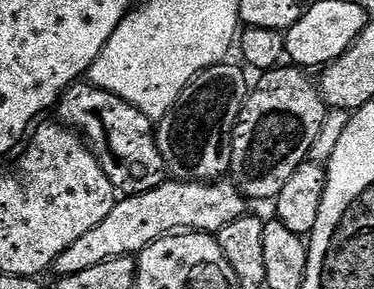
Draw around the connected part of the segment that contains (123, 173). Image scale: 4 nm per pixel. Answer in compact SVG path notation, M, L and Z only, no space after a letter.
M75 83L59 97L56 106L57 113L57 120L61 124L81 134L86 144L94 152L94 158L100 163L104 175L108 175L112 187L119 194L131 197L147 193L160 187L162 182L167 180L166 164L158 150L155 122L147 119L136 107L132 107L132 103L124 103L124 99L89 83Z

